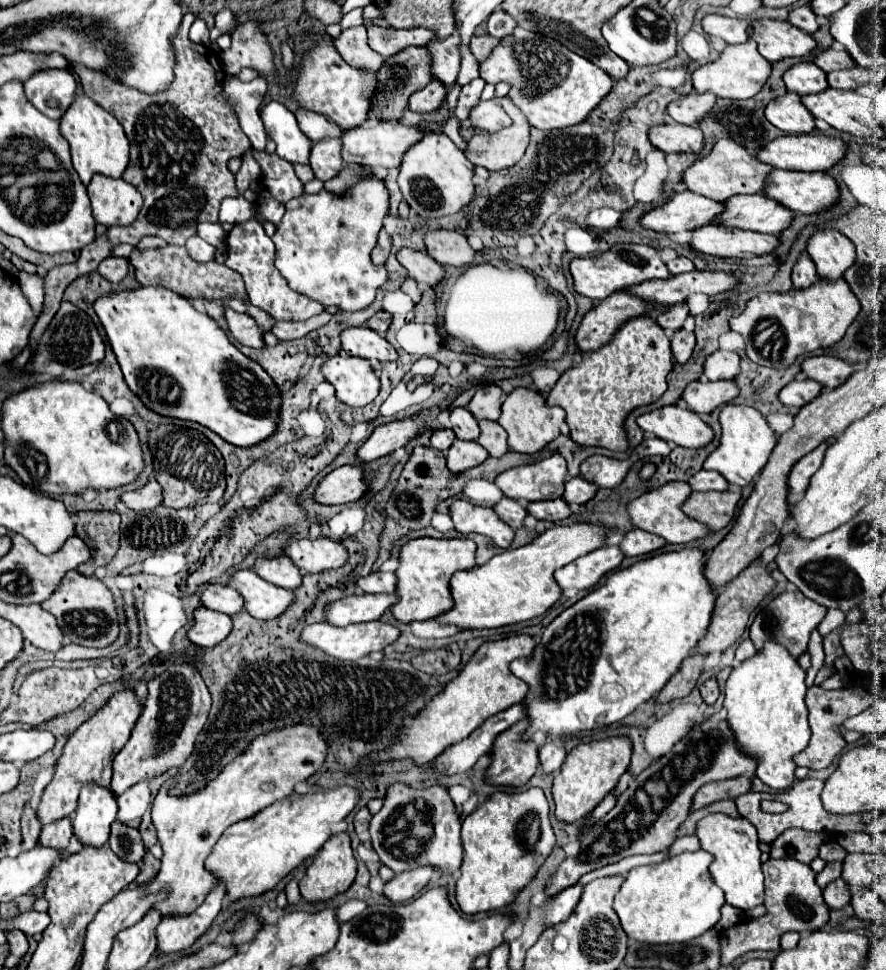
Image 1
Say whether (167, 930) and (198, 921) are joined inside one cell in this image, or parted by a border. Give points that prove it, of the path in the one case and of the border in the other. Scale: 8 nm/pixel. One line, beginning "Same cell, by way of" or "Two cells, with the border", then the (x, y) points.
Same cell, by way of (167, 929)

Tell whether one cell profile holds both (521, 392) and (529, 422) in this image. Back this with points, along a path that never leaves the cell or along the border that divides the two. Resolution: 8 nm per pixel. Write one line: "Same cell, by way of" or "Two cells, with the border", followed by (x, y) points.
Same cell, by way of (524, 407)

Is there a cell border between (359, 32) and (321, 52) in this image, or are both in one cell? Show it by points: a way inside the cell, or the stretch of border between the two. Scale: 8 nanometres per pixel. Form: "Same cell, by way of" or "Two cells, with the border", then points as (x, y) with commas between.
Two cells, with the border (337, 39), (335, 46), (339, 50), (340, 55), (349, 64), (360, 69), (379, 71)

